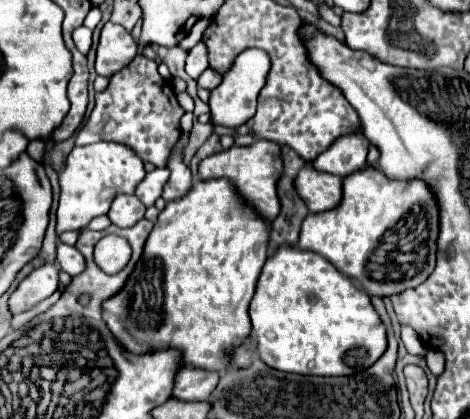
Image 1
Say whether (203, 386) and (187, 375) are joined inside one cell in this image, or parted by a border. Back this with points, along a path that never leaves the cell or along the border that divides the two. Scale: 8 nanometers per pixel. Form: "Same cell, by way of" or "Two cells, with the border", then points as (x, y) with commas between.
Same cell, by way of (201, 388)

